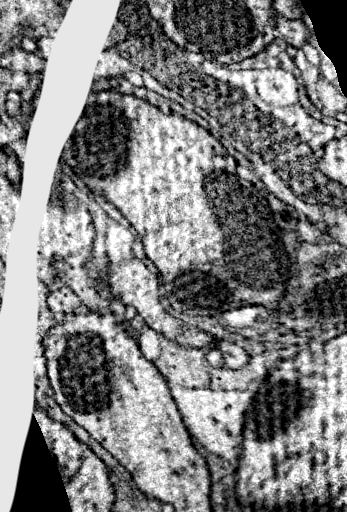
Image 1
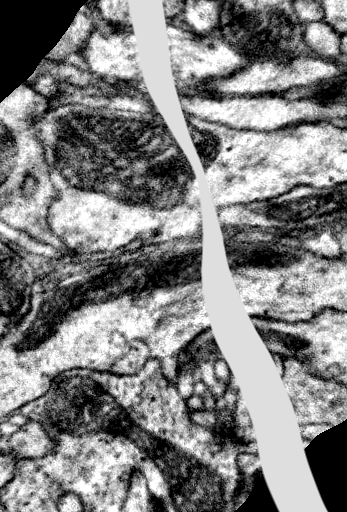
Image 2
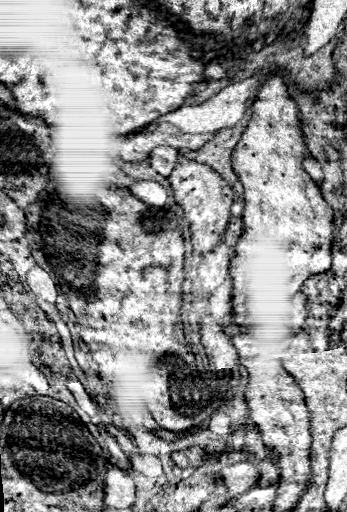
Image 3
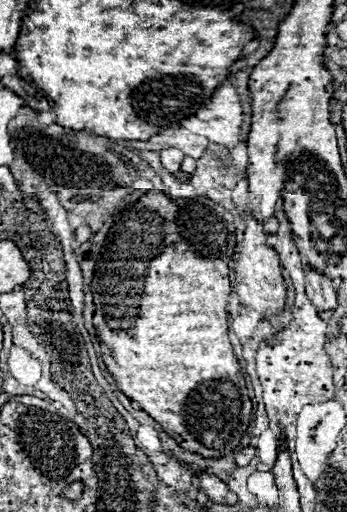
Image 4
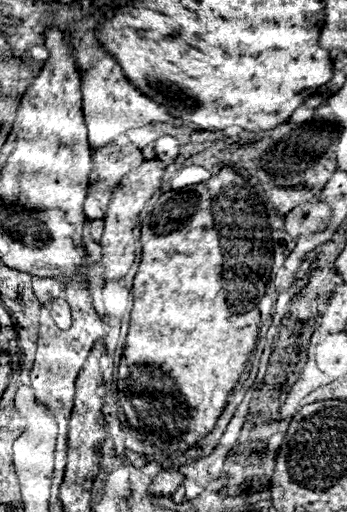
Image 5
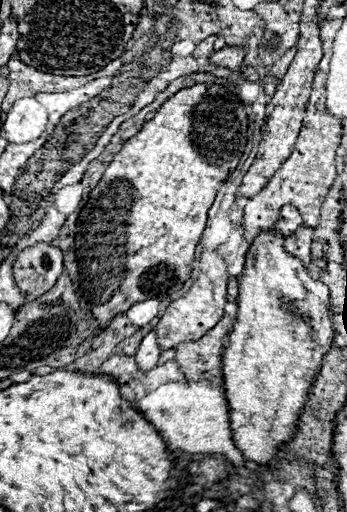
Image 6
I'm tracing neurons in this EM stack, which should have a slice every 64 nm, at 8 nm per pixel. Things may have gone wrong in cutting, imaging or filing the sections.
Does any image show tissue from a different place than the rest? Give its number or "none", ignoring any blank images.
2

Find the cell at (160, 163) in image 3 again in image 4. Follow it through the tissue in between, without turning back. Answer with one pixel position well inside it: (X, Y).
(172, 158)

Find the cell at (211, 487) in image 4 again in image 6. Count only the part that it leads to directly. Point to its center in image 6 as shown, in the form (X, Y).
(234, 56)

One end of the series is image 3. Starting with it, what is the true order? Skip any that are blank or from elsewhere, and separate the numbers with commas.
3, 6, 5, 1, 4

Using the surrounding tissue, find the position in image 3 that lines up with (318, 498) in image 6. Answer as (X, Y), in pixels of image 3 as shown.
(333, 38)

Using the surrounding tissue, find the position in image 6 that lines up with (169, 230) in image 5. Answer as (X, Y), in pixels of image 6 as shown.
(170, 263)

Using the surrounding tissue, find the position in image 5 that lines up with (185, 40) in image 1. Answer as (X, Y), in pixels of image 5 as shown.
(286, 445)

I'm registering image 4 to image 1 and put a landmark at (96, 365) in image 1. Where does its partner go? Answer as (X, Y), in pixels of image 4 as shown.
(325, 212)

